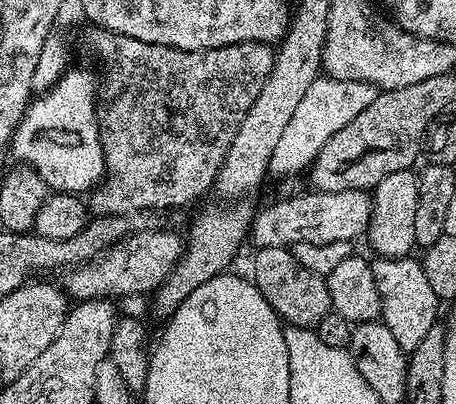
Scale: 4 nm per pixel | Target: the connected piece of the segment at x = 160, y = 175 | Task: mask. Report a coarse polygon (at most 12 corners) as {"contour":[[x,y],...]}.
{"contour":[[89,27],[97,216],[216,183],[274,52]]}

